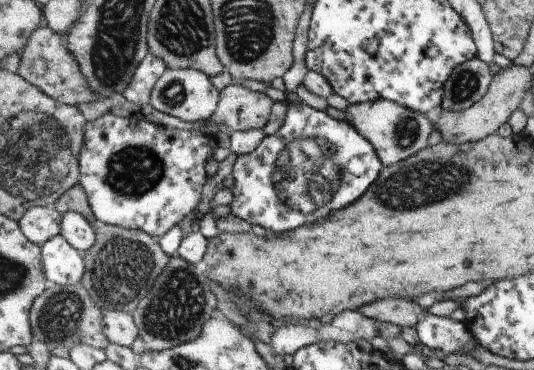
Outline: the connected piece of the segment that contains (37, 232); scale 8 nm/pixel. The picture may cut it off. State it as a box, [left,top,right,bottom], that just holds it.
[21,206,62,246]

